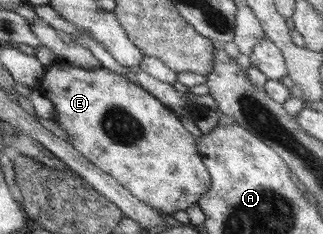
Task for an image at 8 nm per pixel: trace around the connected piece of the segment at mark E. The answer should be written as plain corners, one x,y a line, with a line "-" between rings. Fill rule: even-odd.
58,60
46,68
39,90
53,102
57,111
55,120
67,131
72,147
155,210
169,215
186,211
210,191
210,173
198,152
196,137
181,125
181,117
177,117
162,100
143,91
137,83
131,83
125,75
103,67
83,69

